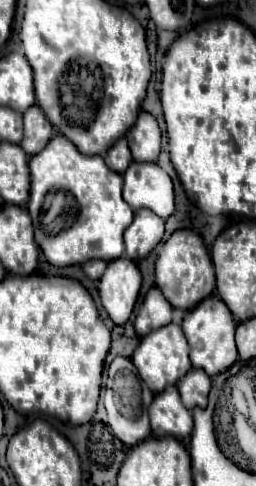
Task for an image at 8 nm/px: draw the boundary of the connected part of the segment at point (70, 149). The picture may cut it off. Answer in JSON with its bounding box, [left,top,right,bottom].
[28,134,132,266]

